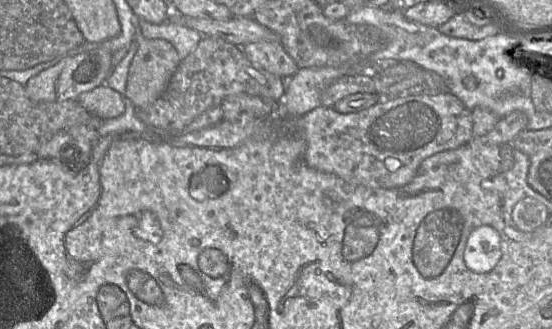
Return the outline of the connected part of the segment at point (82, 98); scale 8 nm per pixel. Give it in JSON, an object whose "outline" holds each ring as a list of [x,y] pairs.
{"outline":[[[105,84],[79,94],[75,101],[99,119],[119,117],[125,110],[123,96]]]}

